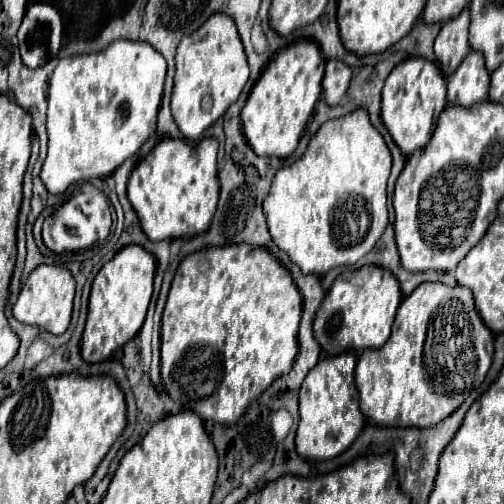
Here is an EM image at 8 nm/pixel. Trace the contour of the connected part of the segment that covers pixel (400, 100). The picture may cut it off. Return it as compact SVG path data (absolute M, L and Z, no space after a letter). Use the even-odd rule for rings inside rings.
M410 57L396 65L382 89L382 121L394 143L406 157L430 141L436 127L436 119L444 111L444 107L446 79L442 77L436 63L422 57Z

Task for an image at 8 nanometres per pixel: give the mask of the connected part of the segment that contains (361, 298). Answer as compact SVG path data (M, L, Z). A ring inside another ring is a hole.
M370 265L356 271L346 271L336 277L332 289L316 313L314 337L328 355L382 347L390 337L400 301L402 293L398 279L388 269Z

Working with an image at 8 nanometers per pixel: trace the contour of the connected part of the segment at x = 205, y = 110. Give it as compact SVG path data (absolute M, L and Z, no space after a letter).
M216 13L196 33L184 37L178 45L172 115L184 137L200 139L202 133L238 99L246 81L248 63L236 25L230 17Z

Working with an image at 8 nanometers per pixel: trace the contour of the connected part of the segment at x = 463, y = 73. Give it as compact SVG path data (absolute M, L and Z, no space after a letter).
M470 51L462 65L448 77L448 105L472 107L486 99L490 73L484 65L482 53Z

